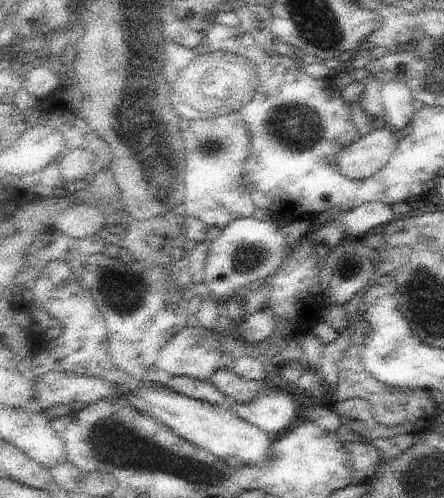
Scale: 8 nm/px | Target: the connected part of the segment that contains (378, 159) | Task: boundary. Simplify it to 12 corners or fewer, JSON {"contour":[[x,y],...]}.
{"contour":[[388,125],[344,147],[342,174],[364,180],[382,170],[398,146]]}

